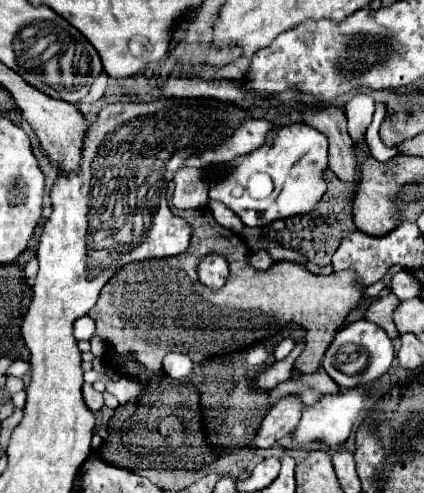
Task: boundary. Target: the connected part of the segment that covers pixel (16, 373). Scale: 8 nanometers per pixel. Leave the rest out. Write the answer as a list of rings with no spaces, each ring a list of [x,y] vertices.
[[[13,361],[13,365],[7,371],[7,375],[13,375],[13,377],[25,377],[25,373],[31,373],[29,361]]]

